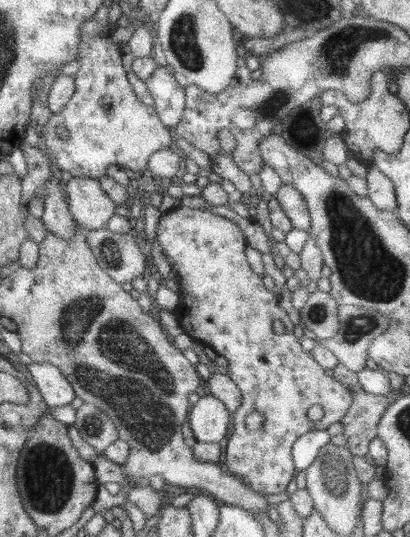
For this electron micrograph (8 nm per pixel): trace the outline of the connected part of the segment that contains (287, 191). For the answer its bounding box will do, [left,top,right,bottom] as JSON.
[275,183,311,232]

